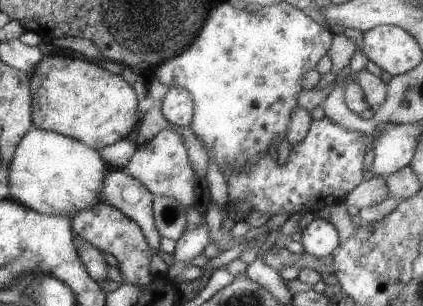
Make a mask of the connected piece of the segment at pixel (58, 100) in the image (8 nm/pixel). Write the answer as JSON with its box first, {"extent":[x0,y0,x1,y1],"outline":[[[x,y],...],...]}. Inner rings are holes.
{"extent":[29,55,140,150],"outline":[[[43,55],[29,75],[32,94],[32,126],[76,139],[98,150],[126,135],[140,119],[132,85],[92,60]]]}

